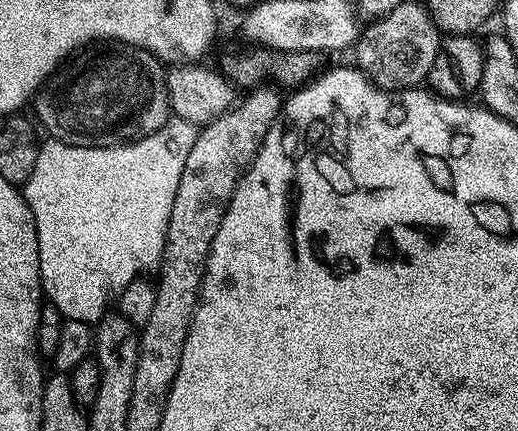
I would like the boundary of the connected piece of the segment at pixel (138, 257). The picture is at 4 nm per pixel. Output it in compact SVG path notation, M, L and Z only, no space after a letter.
M172 117L160 130L153 132L149 137L140 138L138 142L129 142L121 146L70 146L54 140L44 141L40 145L37 164L33 164L33 172L22 187L21 193L27 199L27 207L31 209L31 215L37 228L39 271L46 301L57 307L64 319L88 324L98 323L108 313L107 305L110 302L112 305L113 296L122 294L128 285L134 283L140 276L146 275L143 273L150 266L152 269L162 258L165 236L169 228L169 212L173 212L173 196L177 196L177 184L181 184L181 172L185 172L185 159L189 156L189 148L193 148L196 133L197 126L195 124Z

